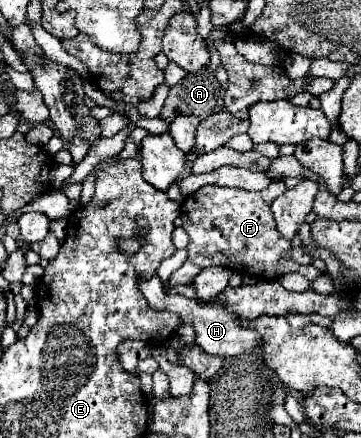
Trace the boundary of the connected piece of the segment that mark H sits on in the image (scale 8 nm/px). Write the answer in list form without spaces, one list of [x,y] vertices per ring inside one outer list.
[[[154,275],[152,279],[140,279],[138,281],[140,291],[144,293],[144,297],[148,299],[148,305],[156,311],[172,311],[178,313],[178,317],[182,319],[182,323],[192,325],[194,333],[196,333],[196,345],[202,347],[206,353],[210,355],[218,355],[218,357],[236,357],[242,355],[250,349],[254,349],[260,339],[256,331],[244,329],[240,327],[240,319],[232,313],[226,311],[226,307],[218,307],[218,303],[200,303],[198,299],[186,299],[182,295],[168,295],[162,285],[160,285],[160,277]]]

